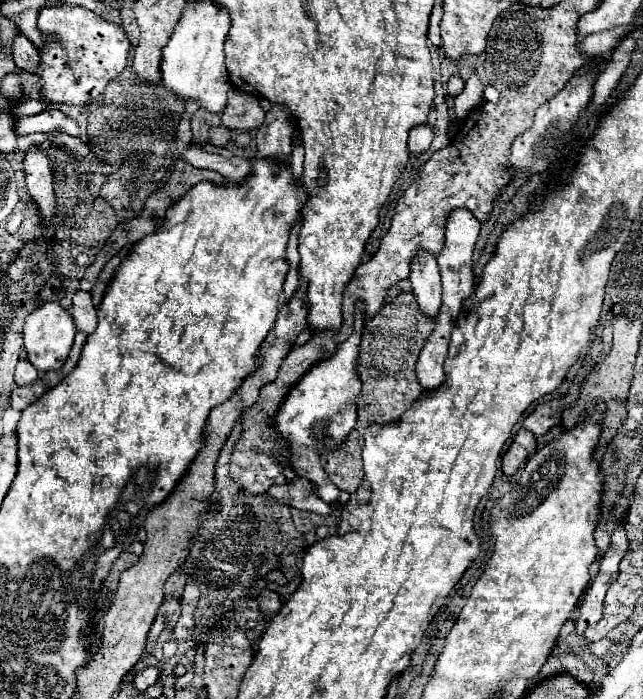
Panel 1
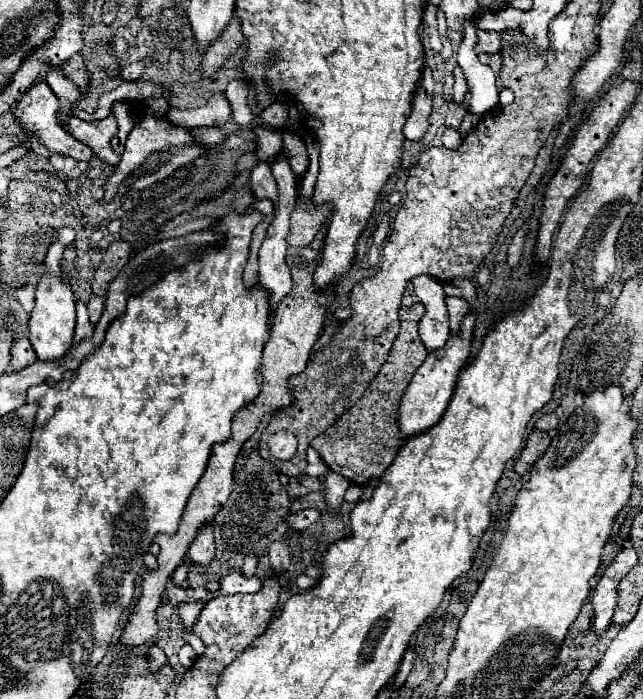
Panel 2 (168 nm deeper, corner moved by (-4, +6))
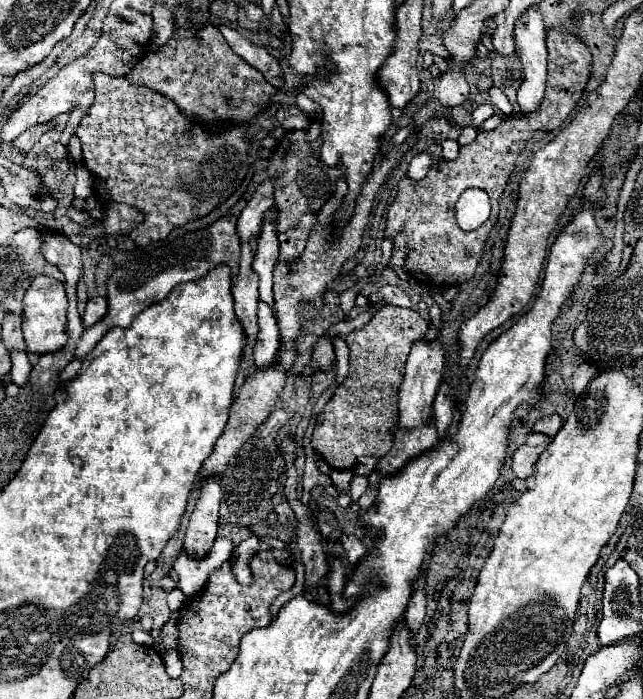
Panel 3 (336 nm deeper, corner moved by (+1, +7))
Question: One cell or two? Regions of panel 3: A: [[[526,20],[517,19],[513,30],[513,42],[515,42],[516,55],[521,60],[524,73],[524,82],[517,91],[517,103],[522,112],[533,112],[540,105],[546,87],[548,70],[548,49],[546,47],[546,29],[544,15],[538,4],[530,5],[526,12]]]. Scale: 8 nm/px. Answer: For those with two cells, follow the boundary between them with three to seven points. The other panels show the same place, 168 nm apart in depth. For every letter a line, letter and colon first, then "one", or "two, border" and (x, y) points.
A: one

